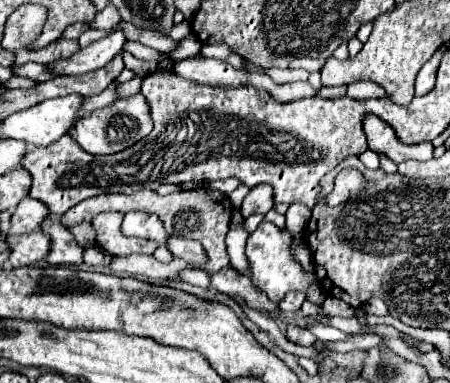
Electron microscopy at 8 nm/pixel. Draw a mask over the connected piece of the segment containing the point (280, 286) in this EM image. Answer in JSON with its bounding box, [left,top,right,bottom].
[245,222,315,302]

